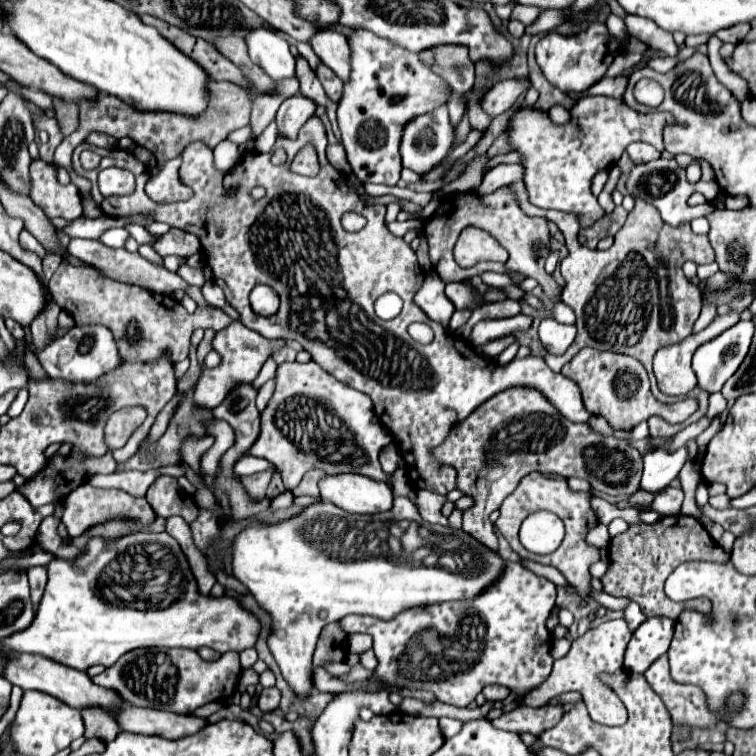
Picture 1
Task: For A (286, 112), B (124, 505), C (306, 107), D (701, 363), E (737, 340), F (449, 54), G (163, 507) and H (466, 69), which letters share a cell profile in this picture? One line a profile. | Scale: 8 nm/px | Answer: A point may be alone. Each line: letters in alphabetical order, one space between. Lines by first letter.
A C
B
D E
F H
G

